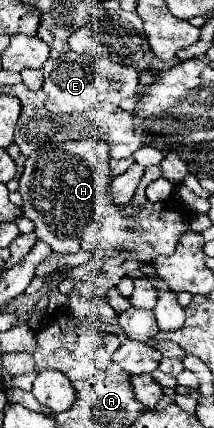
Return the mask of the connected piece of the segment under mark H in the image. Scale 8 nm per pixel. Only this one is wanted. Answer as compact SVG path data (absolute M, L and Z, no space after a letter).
M77 140L77 142L47 142L53 144L55 150L47 150L45 144L35 152L35 164L29 174L29 158L25 162L21 180L19 180L19 194L23 196L23 214L35 224L35 236L41 242L47 242L51 250L61 254L75 254L75 252L91 252L91 250L127 250L131 252L131 260L139 260L141 268L139 272L149 278L153 288L159 292L157 304L153 308L159 330L169 332L177 330L185 322L185 312L177 302L175 292L161 280L151 274L151 262L155 262L157 256L167 256L175 252L175 244L183 232L189 230L191 210L185 210L179 202L145 202L141 210L135 216L125 214L125 206L111 204L109 198L105 198L107 186L111 184L111 168L109 168L109 146L107 142L99 140Z

